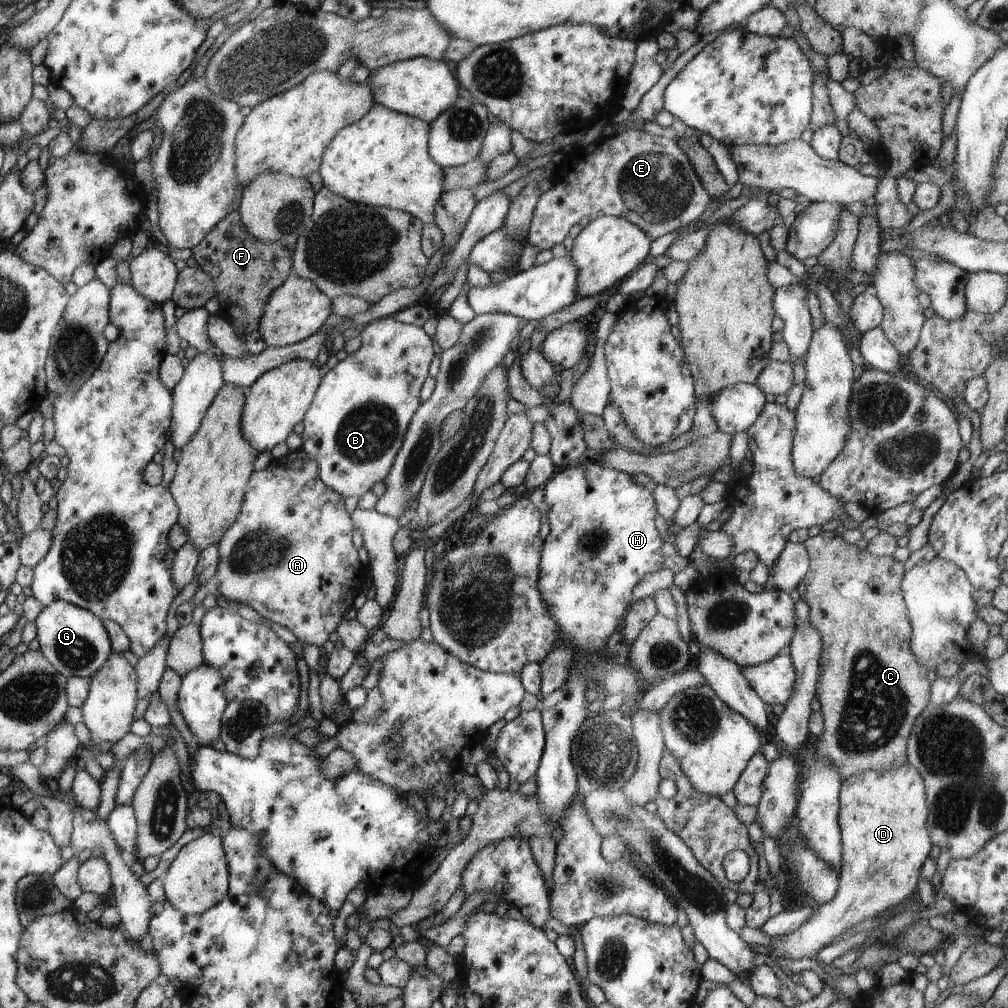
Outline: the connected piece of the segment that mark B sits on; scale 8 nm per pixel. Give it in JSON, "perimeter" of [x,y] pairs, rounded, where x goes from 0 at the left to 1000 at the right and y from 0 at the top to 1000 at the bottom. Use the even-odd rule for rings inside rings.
{"perimeter":[[[391,313],[379,314],[357,324],[356,334],[358,335],[357,345],[353,349],[346,351],[344,355],[341,355],[338,359],[334,358],[331,365],[321,373],[320,379],[316,384],[316,389],[313,392],[311,400],[309,401],[309,405],[305,411],[302,412],[302,429],[299,431],[301,438],[299,445],[314,458],[317,476],[321,478],[325,484],[332,486],[339,492],[353,492],[353,494],[357,494],[359,490],[365,488],[373,478],[379,478],[388,467],[389,461],[392,459],[393,451],[397,443],[400,442],[404,425],[407,423],[412,409],[419,403],[417,389],[420,385],[420,381],[427,375],[425,372],[425,364],[431,353],[433,353],[431,343],[429,342],[430,338],[419,324],[399,320],[393,317]]]}

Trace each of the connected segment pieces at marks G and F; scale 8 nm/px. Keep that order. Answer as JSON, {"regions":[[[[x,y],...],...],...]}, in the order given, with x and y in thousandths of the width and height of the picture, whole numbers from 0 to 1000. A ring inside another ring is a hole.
{"regions":[[[[55,595],[42,604],[35,615],[37,621],[36,635],[39,645],[57,663],[57,666],[66,672],[90,671],[106,658],[111,649],[109,632],[102,617],[83,602],[69,599],[67,596]]],[[[230,209],[218,218],[201,236],[200,240],[189,246],[189,249],[196,264],[213,279],[213,294],[216,296],[218,304],[216,311],[226,317],[238,335],[243,335],[250,327],[256,326],[257,317],[261,313],[266,297],[276,285],[280,284],[281,280],[288,274],[289,269],[292,268],[291,250],[279,242],[263,241],[251,235],[245,229],[236,209]]]]}

